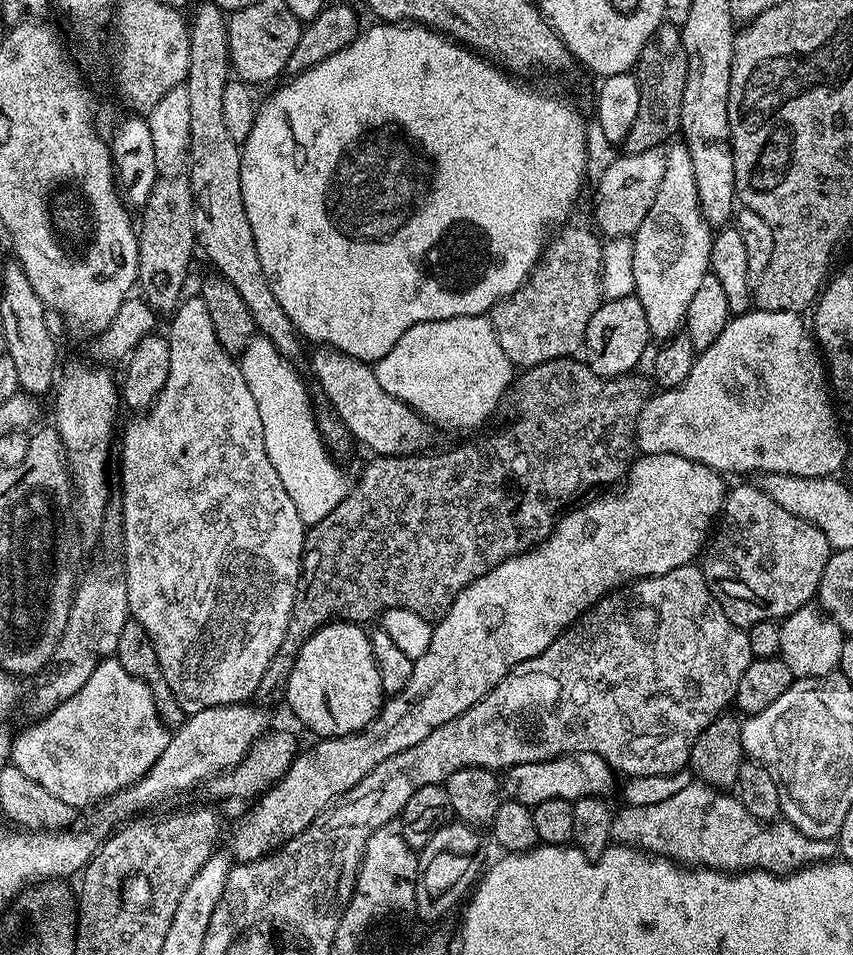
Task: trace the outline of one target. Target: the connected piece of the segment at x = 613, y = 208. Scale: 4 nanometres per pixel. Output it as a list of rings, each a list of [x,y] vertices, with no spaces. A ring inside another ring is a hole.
[[[663,147],[621,157],[617,164],[610,165],[601,174],[600,197],[596,200],[595,227],[608,238],[635,237],[638,226],[642,226],[646,214],[650,214],[650,206],[654,206],[654,198],[658,198],[658,186],[662,186],[666,174],[666,151]]]

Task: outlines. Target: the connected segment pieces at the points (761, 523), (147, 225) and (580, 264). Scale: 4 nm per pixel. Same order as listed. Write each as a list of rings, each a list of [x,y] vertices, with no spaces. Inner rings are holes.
[[[755,483],[740,484],[724,497],[718,527],[702,556],[702,567],[706,582],[722,606],[726,618],[747,630],[758,622],[783,621],[794,610],[805,607],[811,601],[808,599],[811,596],[813,599],[820,591],[822,570],[826,570],[829,555],[828,539],[822,530],[818,530],[818,526],[806,522],[801,516],[795,516],[790,510],[784,510]]]
[[[187,175],[160,176],[150,190],[150,198],[138,216],[138,288],[142,299],[153,313],[171,314],[180,306],[185,295],[184,283],[188,280],[188,267],[192,264],[192,251],[198,245],[194,234],[192,191]]]
[[[584,228],[562,229],[560,236],[554,237],[549,244],[547,241],[542,259],[534,268],[534,275],[536,274],[540,280],[548,280],[548,284],[519,285],[511,296],[505,296],[493,306],[490,319],[498,334],[498,342],[502,350],[506,350],[506,356],[517,369],[527,370],[542,362],[572,356],[583,347],[586,326],[602,303],[600,271],[604,244],[601,237],[595,231],[592,232],[587,232]]]

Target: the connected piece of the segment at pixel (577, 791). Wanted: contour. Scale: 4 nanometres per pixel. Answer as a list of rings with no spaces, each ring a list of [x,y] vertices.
[[[565,752],[553,760],[522,762],[507,769],[502,776],[502,792],[505,797],[529,806],[538,802],[550,802],[550,798],[577,800],[583,796],[607,797],[612,788],[614,769],[598,754],[589,752]]]

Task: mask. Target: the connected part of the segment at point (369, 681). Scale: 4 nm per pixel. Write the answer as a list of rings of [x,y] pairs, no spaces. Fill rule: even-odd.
[[[356,622],[323,624],[296,655],[288,675],[286,697],[293,714],[313,732],[313,737],[349,736],[363,730],[380,713],[386,697],[378,678],[378,666],[374,662],[369,633],[364,633],[360,628],[363,627]]]

